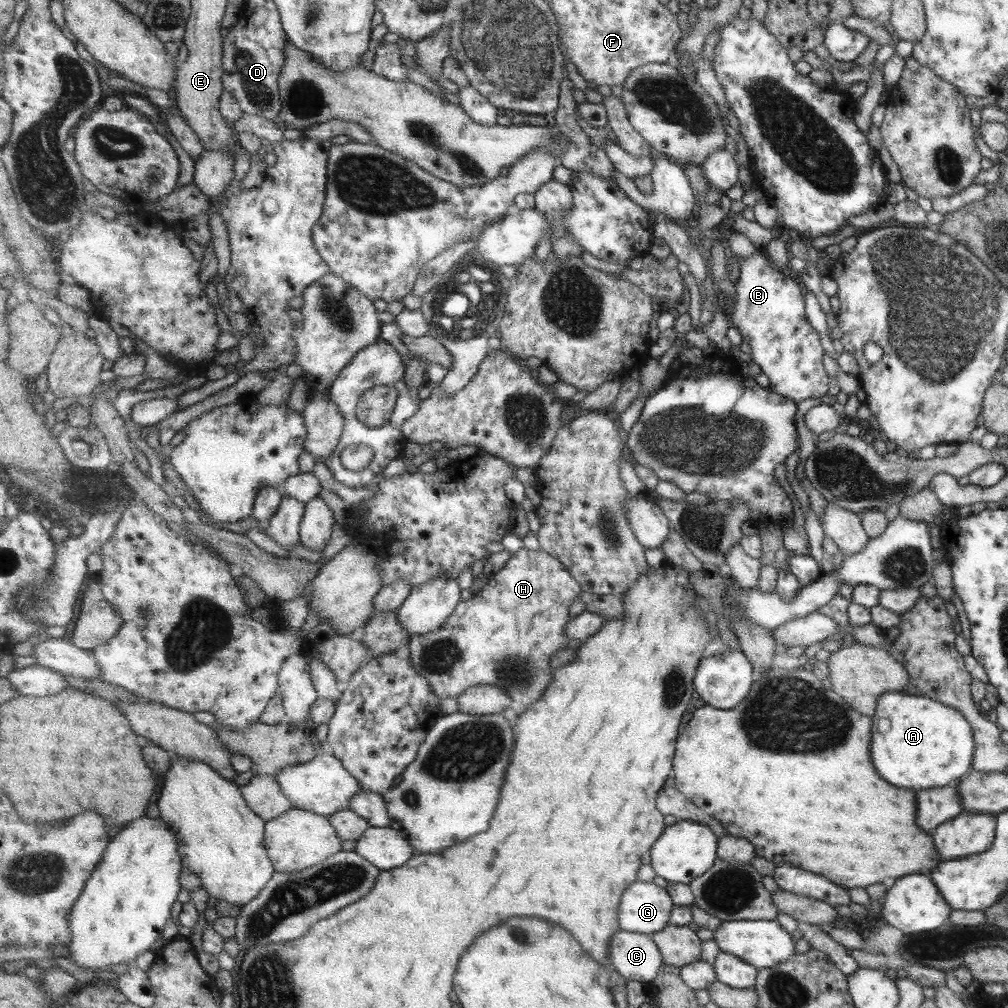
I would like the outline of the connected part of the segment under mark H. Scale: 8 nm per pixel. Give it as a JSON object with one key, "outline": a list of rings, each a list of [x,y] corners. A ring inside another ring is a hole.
{"outline":[[[519,549],[504,567],[489,577],[488,583],[473,597],[461,601],[455,612],[440,630],[411,637],[405,653],[413,660],[413,667],[432,683],[437,699],[458,700],[469,688],[491,685],[503,688],[512,700],[521,703],[525,710],[543,698],[555,670],[552,658],[564,652],[569,642],[567,629],[569,610],[573,600],[584,590],[567,567],[543,549]]]}

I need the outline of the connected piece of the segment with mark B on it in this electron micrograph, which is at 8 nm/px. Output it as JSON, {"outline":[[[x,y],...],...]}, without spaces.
{"outline":[[[756,249],[748,258],[737,256],[739,273],[736,294],[731,310],[727,312],[730,326],[737,329],[743,342],[749,344],[751,360],[769,380],[768,389],[781,396],[801,402],[805,398],[819,398],[827,392],[827,374],[823,370],[821,358],[823,350],[819,346],[817,333],[803,316],[803,294],[791,277],[783,276],[770,267],[763,249]]]}

